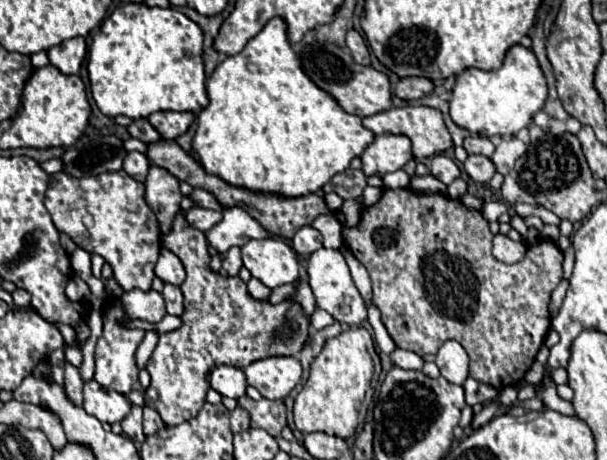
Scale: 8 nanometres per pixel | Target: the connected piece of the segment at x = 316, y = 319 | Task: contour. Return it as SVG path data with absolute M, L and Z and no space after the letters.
M315 309L315 313L311 315L311 327L313 329L323 329L327 325L331 325L335 319L329 313L323 313L321 309Z

